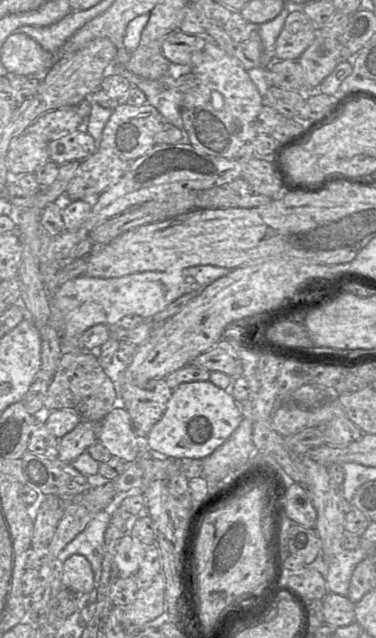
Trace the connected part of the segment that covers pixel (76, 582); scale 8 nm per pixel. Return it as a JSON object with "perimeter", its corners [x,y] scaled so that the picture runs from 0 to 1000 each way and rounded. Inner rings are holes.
{"perimeter":[[[194,868],[173,878],[162,911],[165,917],[194,929],[237,929],[253,922],[242,884],[213,868]]]}

